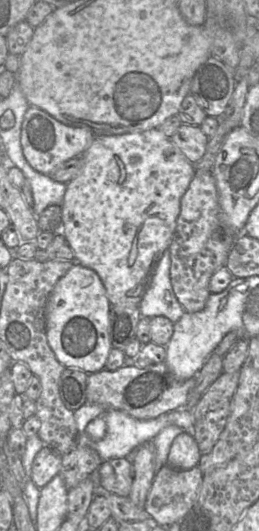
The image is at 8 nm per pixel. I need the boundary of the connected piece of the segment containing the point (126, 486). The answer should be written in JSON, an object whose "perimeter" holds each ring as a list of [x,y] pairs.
{"perimeter":[[[126,458],[103,461],[96,473],[98,484],[121,497],[129,497],[133,483],[133,466]]]}

